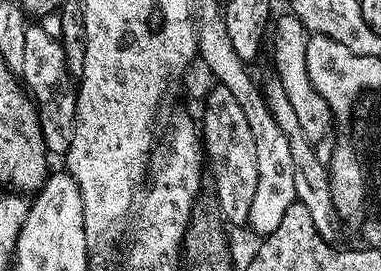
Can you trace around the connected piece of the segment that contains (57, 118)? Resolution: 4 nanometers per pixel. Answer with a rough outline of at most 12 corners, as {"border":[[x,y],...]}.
{"border":[[29,25],[19,77],[46,150],[71,147],[77,85],[60,40]]}

